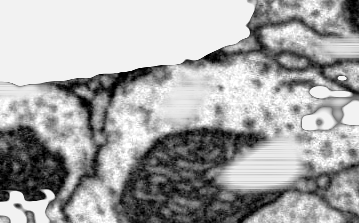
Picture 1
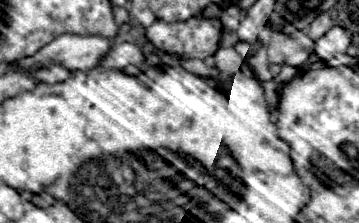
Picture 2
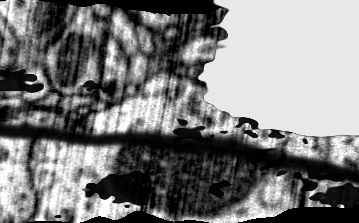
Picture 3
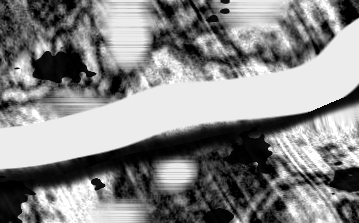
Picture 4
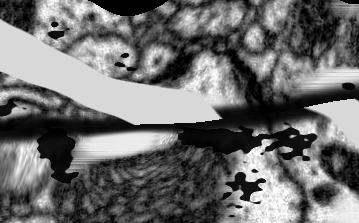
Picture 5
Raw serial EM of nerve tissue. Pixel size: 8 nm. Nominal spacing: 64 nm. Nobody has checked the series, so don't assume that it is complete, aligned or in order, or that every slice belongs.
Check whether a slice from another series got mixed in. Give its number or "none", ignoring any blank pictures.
none

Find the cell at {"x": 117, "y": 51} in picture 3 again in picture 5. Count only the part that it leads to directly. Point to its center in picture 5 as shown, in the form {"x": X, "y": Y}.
{"x": 274, "y": 15}

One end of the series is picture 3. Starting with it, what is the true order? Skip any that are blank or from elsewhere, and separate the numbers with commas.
3, 4, 5, 2, 1

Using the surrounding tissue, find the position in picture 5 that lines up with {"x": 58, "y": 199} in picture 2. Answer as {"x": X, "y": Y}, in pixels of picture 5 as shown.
{"x": 41, "y": 205}

